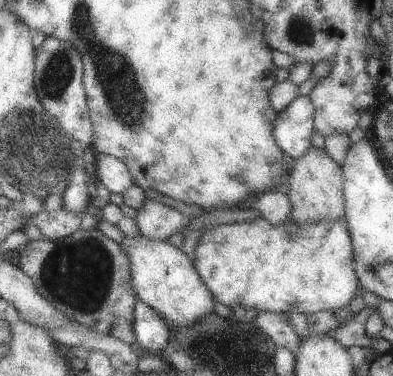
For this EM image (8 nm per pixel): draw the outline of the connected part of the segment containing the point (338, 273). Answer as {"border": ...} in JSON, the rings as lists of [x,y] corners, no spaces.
{"border":[[[262,216],[254,222],[222,224],[200,235],[190,258],[194,268],[217,301],[224,306],[246,307],[285,315],[289,312],[312,314],[350,305],[358,294],[360,281],[353,267],[352,234],[343,221],[318,221],[298,225],[292,220],[281,225],[270,224]]]}

